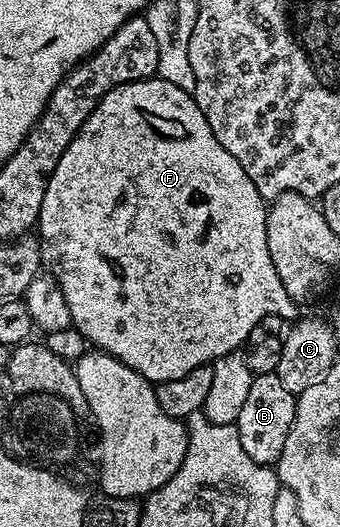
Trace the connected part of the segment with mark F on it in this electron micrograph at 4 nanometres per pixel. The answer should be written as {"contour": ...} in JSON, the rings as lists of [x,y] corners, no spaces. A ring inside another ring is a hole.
{"contour":[[[158,75],[148,77],[144,81],[131,81],[125,85],[119,85],[116,89],[111,89],[106,96],[97,103],[94,111],[82,123],[82,127],[78,131],[78,135],[74,135],[74,139],[70,143],[70,147],[66,147],[66,151],[62,155],[62,159],[58,159],[58,167],[54,167],[54,171],[48,180],[46,187],[46,195],[42,195],[42,211],[38,222],[38,240],[40,243],[40,260],[43,268],[47,270],[51,277],[56,280],[58,287],[62,287],[62,295],[66,295],[66,307],[70,307],[70,319],[77,331],[82,334],[84,340],[89,346],[95,347],[99,352],[108,353],[112,357],[118,358],[122,363],[126,363],[128,367],[134,371],[138,371],[138,375],[142,375],[146,380],[159,383],[161,381],[169,381],[170,379],[182,379],[182,375],[186,375],[190,371],[194,371],[203,365],[211,365],[213,361],[218,360],[222,355],[227,353],[235,353],[247,341],[250,331],[260,328],[262,319],[266,315],[280,315],[285,323],[292,323],[298,317],[298,305],[286,293],[286,288],[282,285],[278,272],[274,269],[273,260],[270,257],[270,250],[267,246],[267,215],[269,206],[266,204],[262,195],[258,195],[258,187],[254,187],[250,175],[246,175],[246,171],[242,171],[242,163],[238,163],[238,159],[234,159],[234,155],[230,155],[230,151],[226,151],[226,147],[222,147],[222,143],[218,143],[218,139],[214,135],[214,131],[210,131],[210,123],[206,123],[206,115],[202,115],[202,111],[198,107],[196,98],[191,93],[182,91],[182,87],[174,87],[174,83],[163,81]]]}

